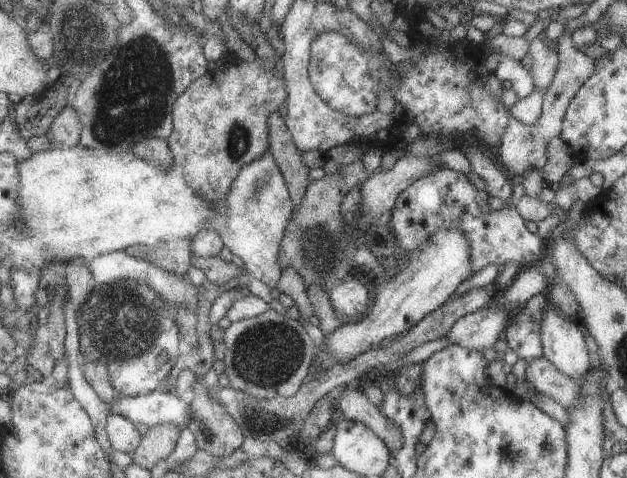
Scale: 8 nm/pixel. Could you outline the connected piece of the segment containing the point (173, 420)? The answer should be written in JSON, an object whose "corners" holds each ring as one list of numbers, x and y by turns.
{"corners":[[160,389,140,396,121,396,110,405,110,413,124,415,134,424,145,423,148,427,162,423,177,424,187,428,192,419,192,411,186,398,178,398,175,393]]}

